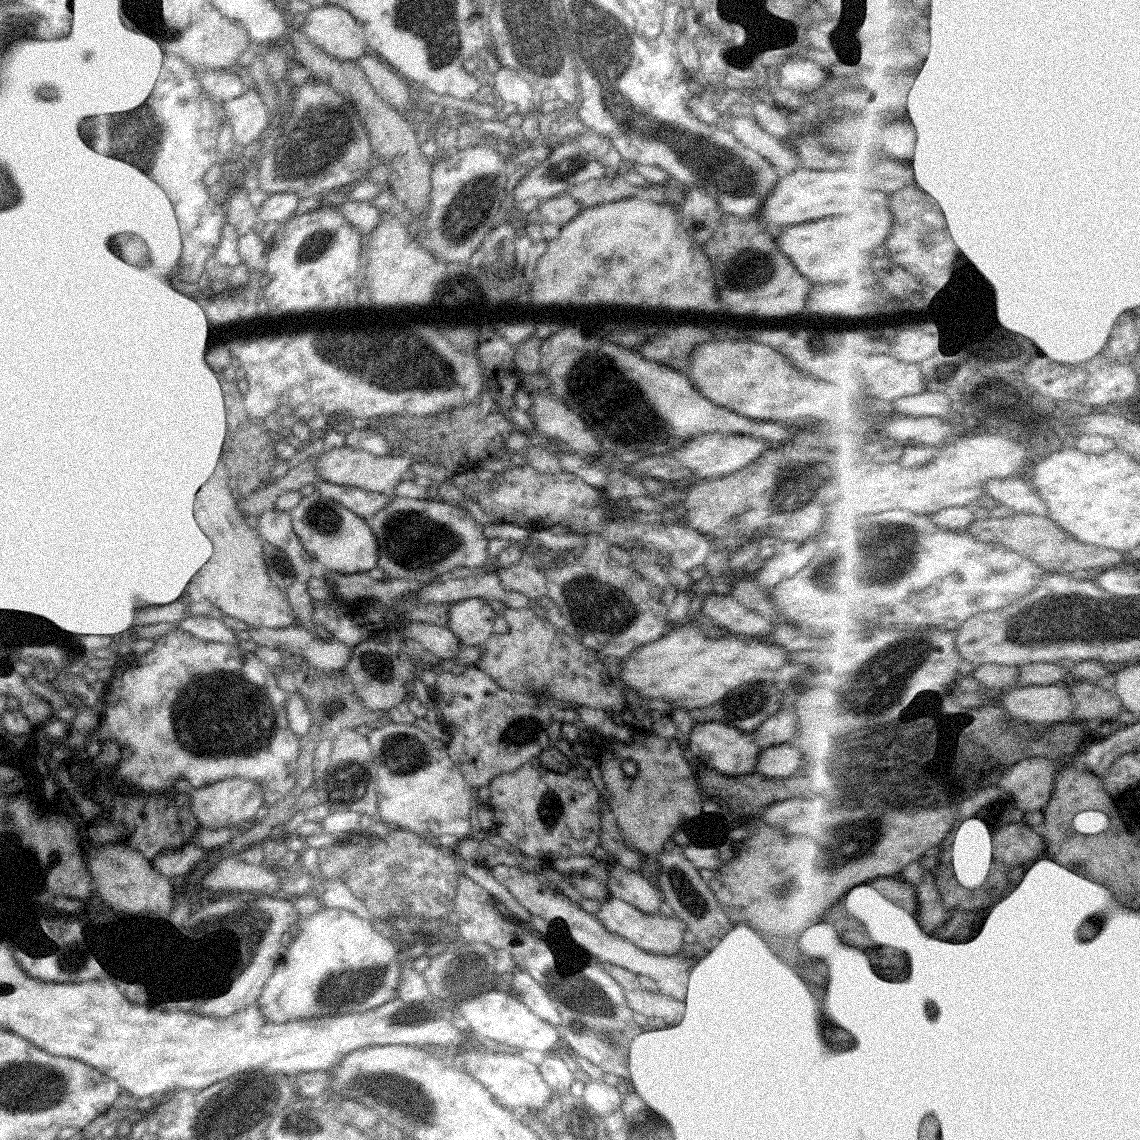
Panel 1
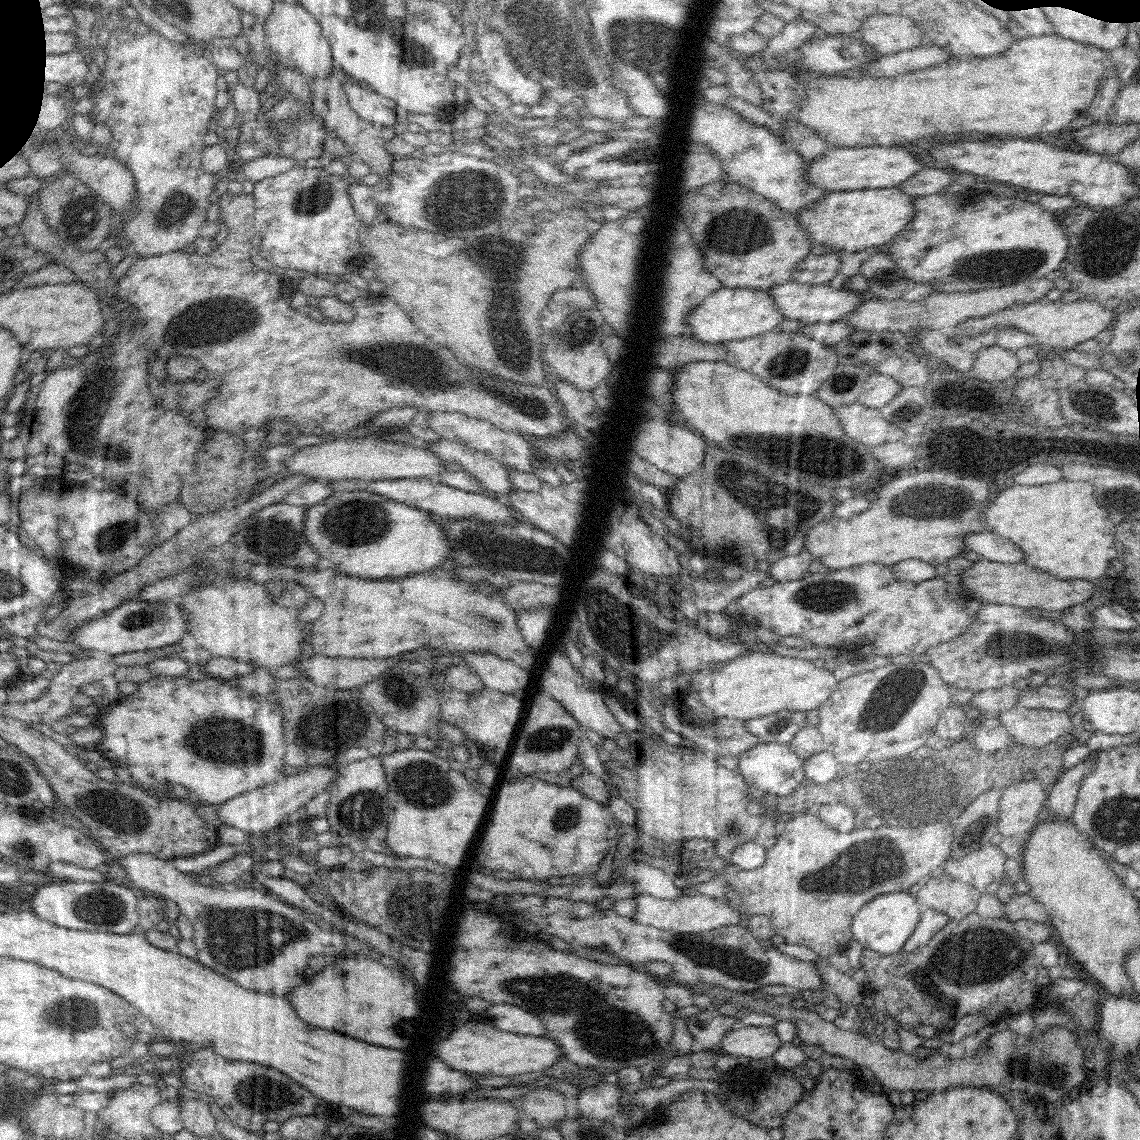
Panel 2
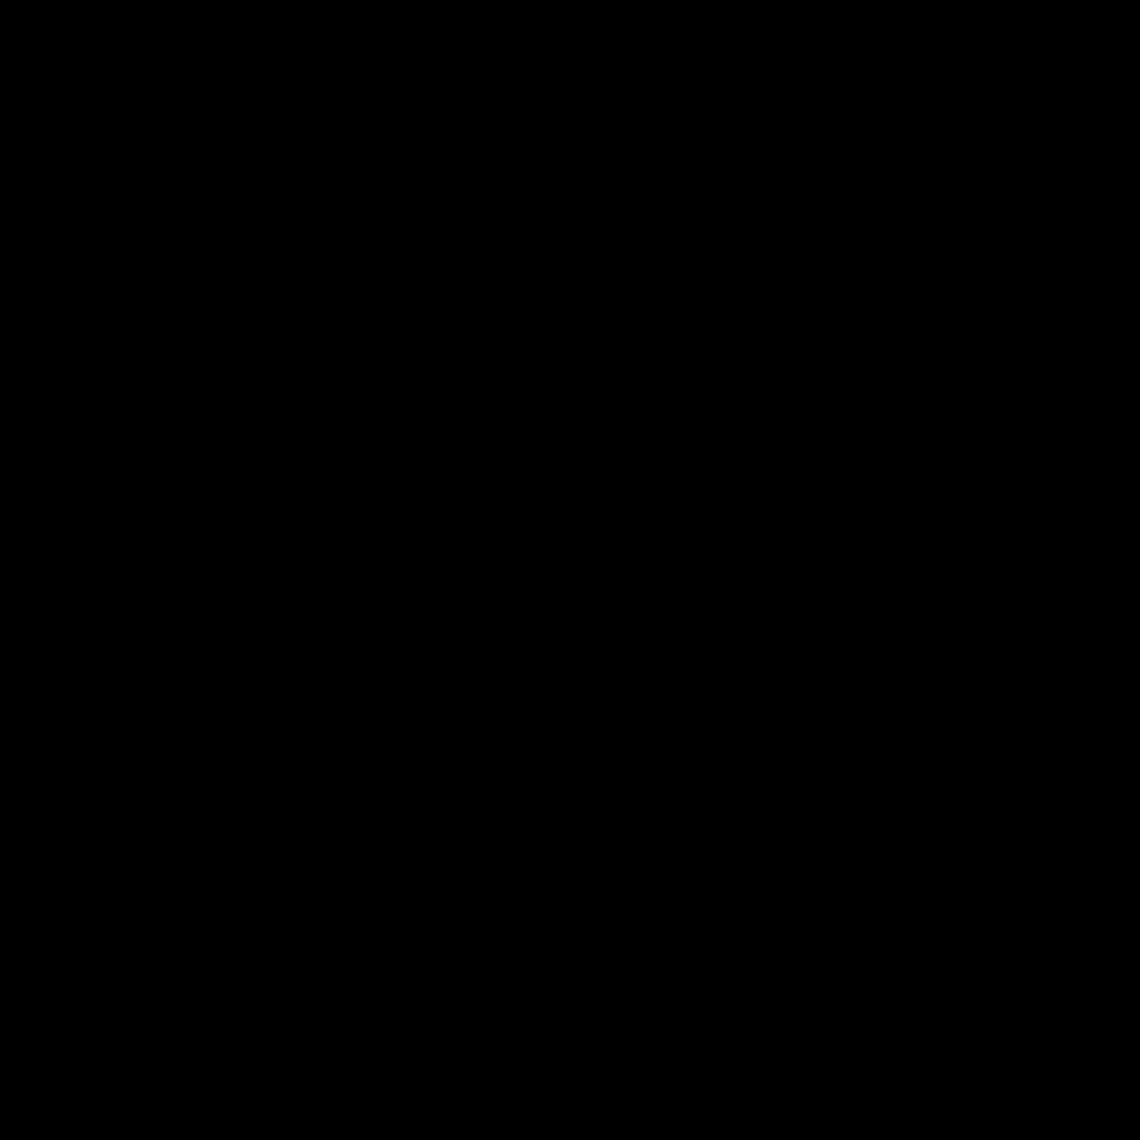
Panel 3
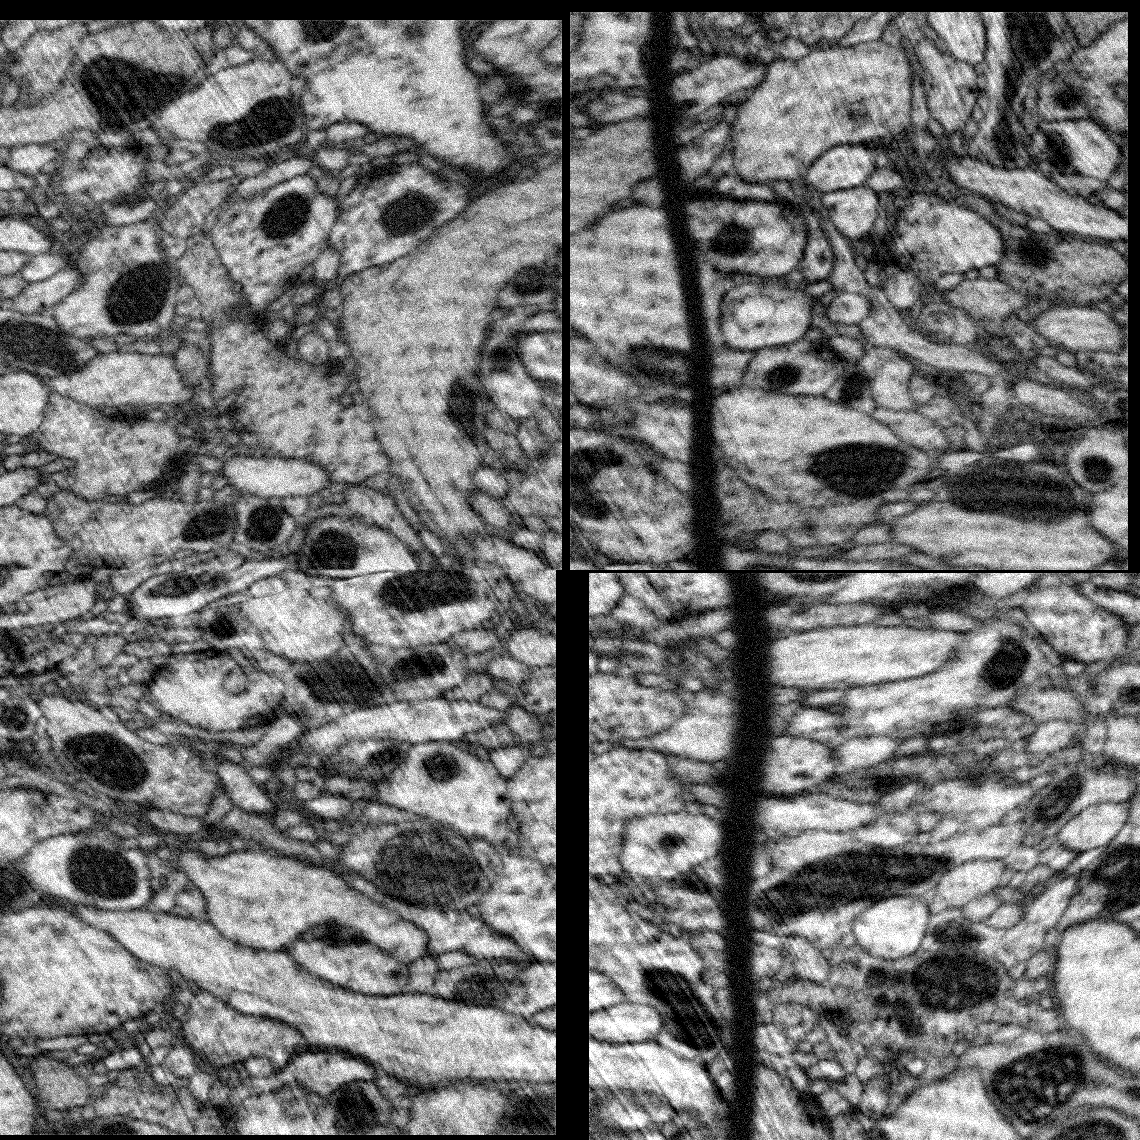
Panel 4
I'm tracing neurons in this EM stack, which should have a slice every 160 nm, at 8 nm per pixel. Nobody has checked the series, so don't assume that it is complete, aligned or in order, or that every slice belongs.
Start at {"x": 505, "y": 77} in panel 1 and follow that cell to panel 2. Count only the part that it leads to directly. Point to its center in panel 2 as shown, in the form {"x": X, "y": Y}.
{"x": 501, "y": 71}

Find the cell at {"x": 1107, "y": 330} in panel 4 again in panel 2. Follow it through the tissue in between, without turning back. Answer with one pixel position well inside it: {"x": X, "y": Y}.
{"x": 1064, "y": 325}

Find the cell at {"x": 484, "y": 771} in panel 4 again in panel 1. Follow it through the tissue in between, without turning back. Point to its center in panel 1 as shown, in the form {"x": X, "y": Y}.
{"x": 421, "y": 787}

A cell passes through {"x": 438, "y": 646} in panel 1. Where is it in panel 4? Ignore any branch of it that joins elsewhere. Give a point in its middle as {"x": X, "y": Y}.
{"x": 530, "y": 646}

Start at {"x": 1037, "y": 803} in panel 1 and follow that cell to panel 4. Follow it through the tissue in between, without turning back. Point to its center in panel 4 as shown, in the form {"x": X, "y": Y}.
{"x": 1092, "y": 828}

